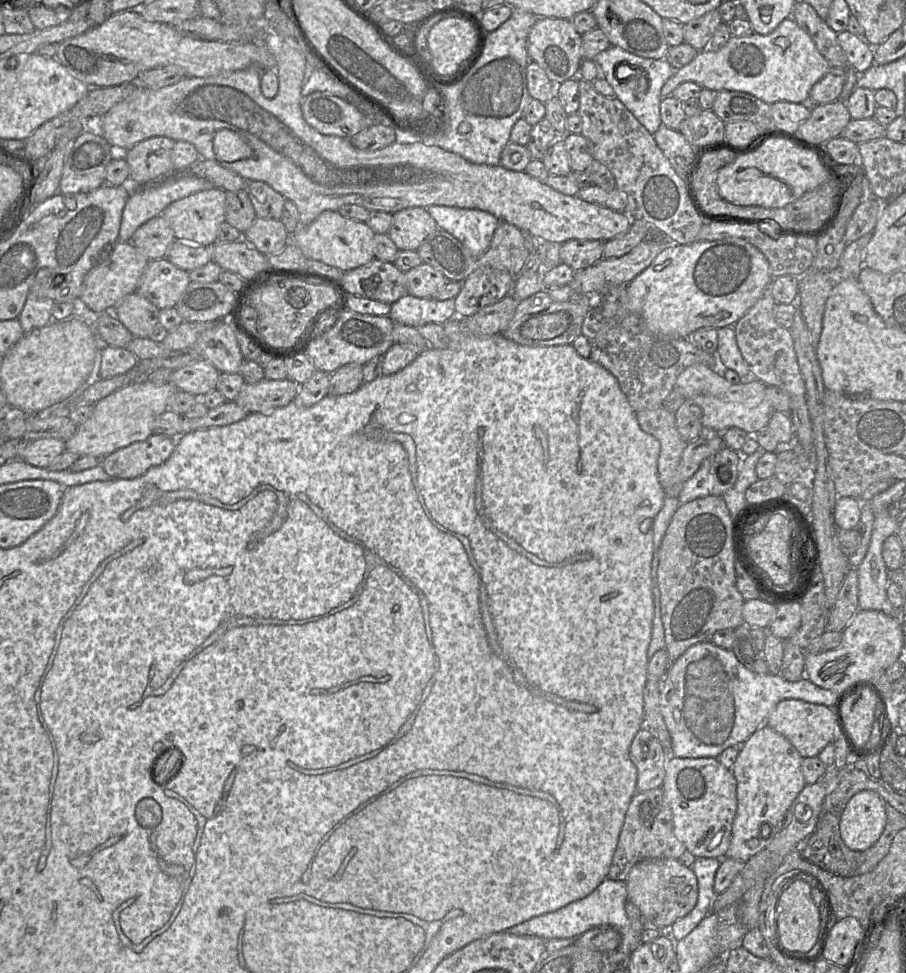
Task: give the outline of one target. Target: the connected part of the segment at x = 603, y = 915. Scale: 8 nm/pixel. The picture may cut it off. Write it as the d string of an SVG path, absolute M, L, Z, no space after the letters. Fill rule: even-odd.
M607 877L603 882L586 897L573 901L566 906L549 913L533 917L506 930L514 935L533 935L543 939L578 938L592 928L609 925L614 927L621 935L621 942L616 949L629 957L638 947L639 933L632 928L631 921L626 913L625 904L628 900L626 881L613 880Z

